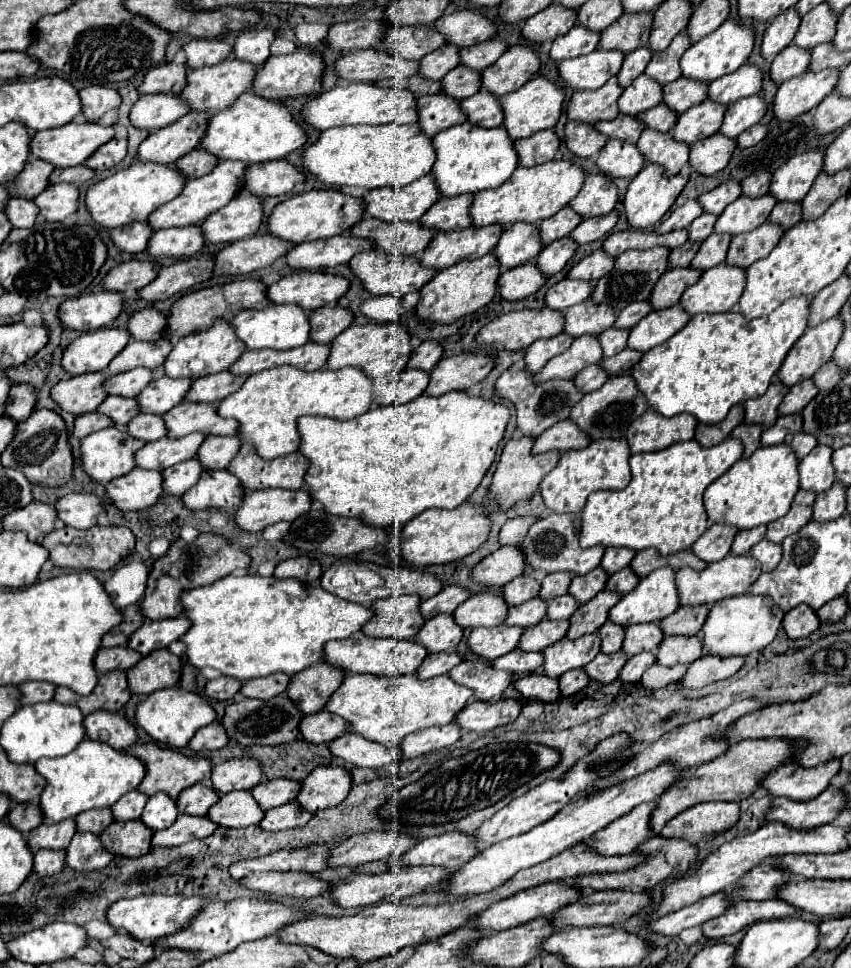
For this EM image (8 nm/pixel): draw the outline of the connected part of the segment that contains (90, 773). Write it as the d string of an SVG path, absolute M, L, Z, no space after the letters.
M83 740L73 752L59 758L41 758L35 764L35 770L45 778L47 786L41 792L41 812L43 820L49 824L57 824L67 818L75 818L77 814L93 808L109 808L123 794L135 790L145 776L145 766L125 752L117 752L103 742Z

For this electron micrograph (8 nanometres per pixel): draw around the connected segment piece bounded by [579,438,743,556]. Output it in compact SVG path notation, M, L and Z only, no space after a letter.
M727 438L725 442L703 448L699 442L677 442L669 448L663 448L659 452L645 452L645 454L633 454L629 458L631 466L631 482L625 490L605 490L605 492L593 492L587 498L587 504L581 512L581 532L579 532L579 544L581 548L591 546L605 546L605 548L631 548L631 550L645 550L655 548L661 556L669 556L681 550L687 550L705 530L707 530L707 514L703 508L703 492L705 488L717 480L721 474L725 474L733 462L741 458L741 442Z

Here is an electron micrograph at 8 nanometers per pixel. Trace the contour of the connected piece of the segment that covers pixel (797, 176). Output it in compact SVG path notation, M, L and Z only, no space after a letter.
M811 150L789 158L779 170L773 172L769 194L779 202L799 202L809 192L813 180L821 172L823 152Z

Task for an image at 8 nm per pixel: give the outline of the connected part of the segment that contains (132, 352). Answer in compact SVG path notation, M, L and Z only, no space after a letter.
M165 338L157 342L137 342L129 340L129 344L111 360L109 372L111 374L121 374L133 368L149 368L157 370L163 366L167 354L171 352L171 342L165 342Z

